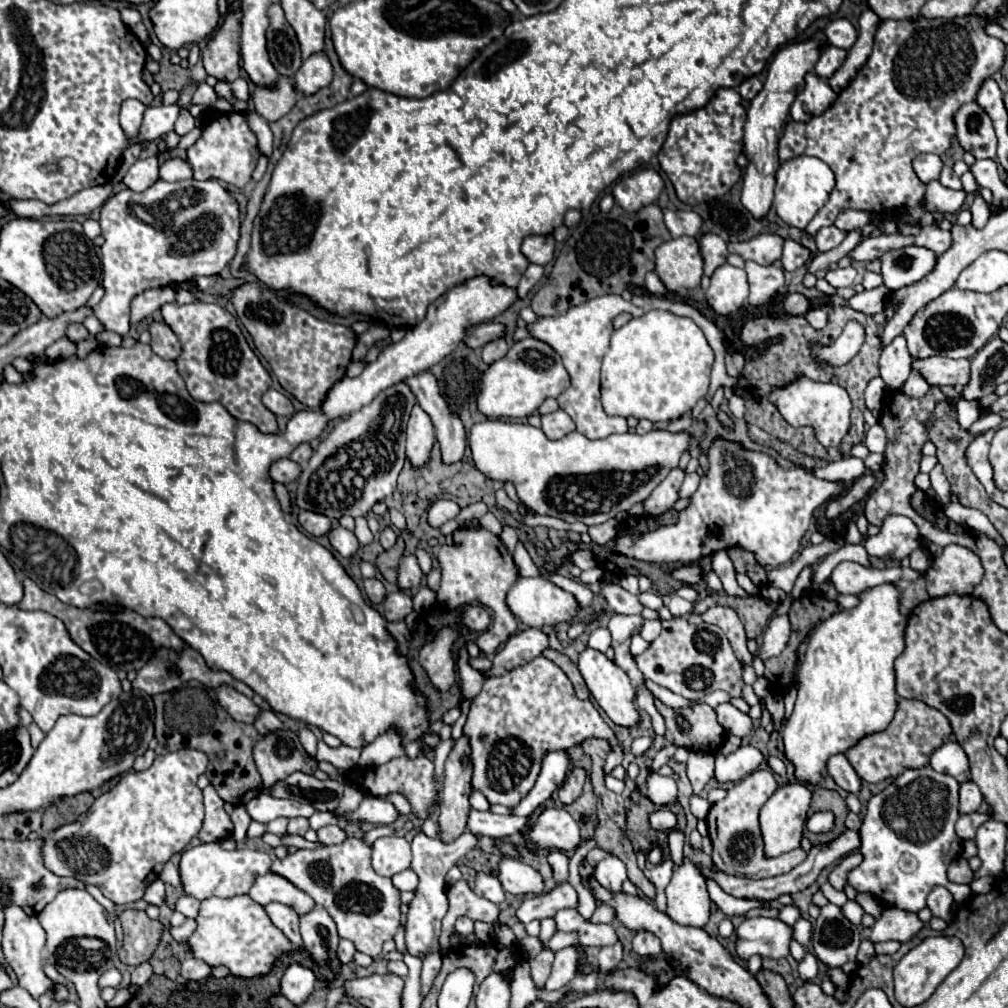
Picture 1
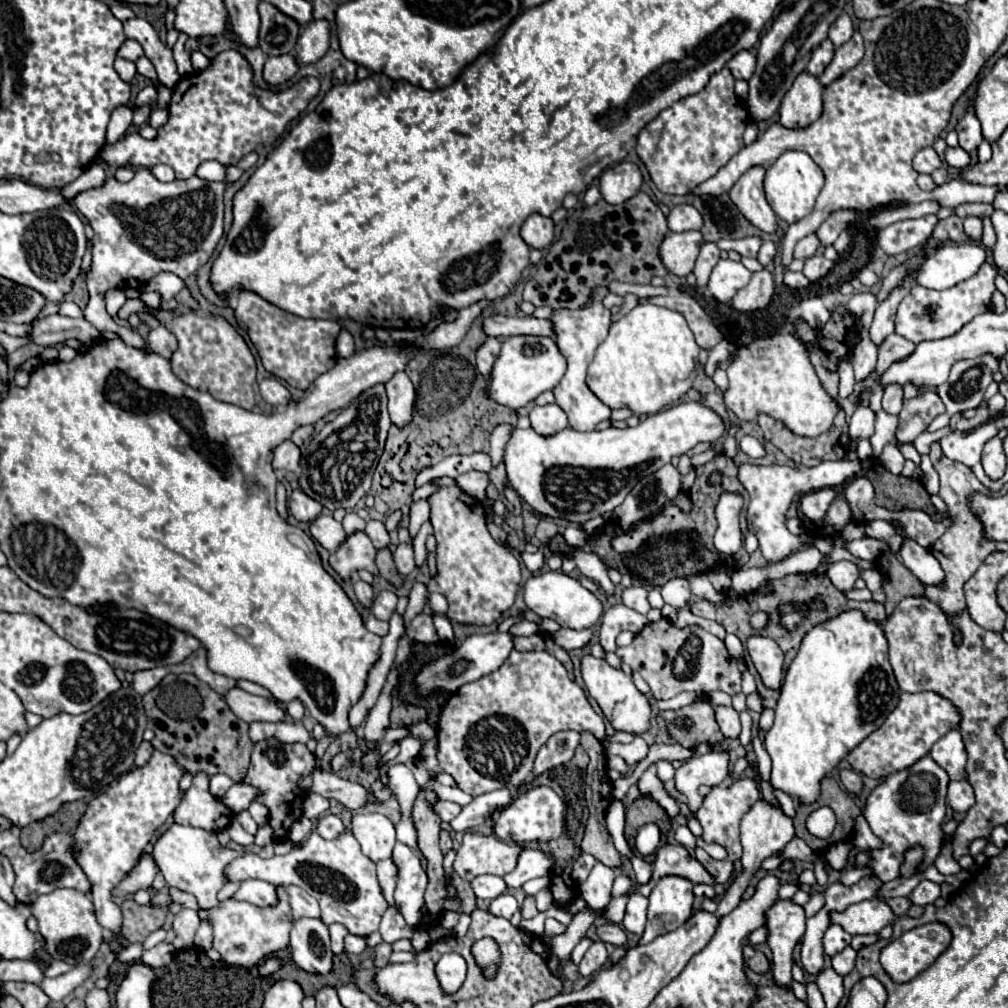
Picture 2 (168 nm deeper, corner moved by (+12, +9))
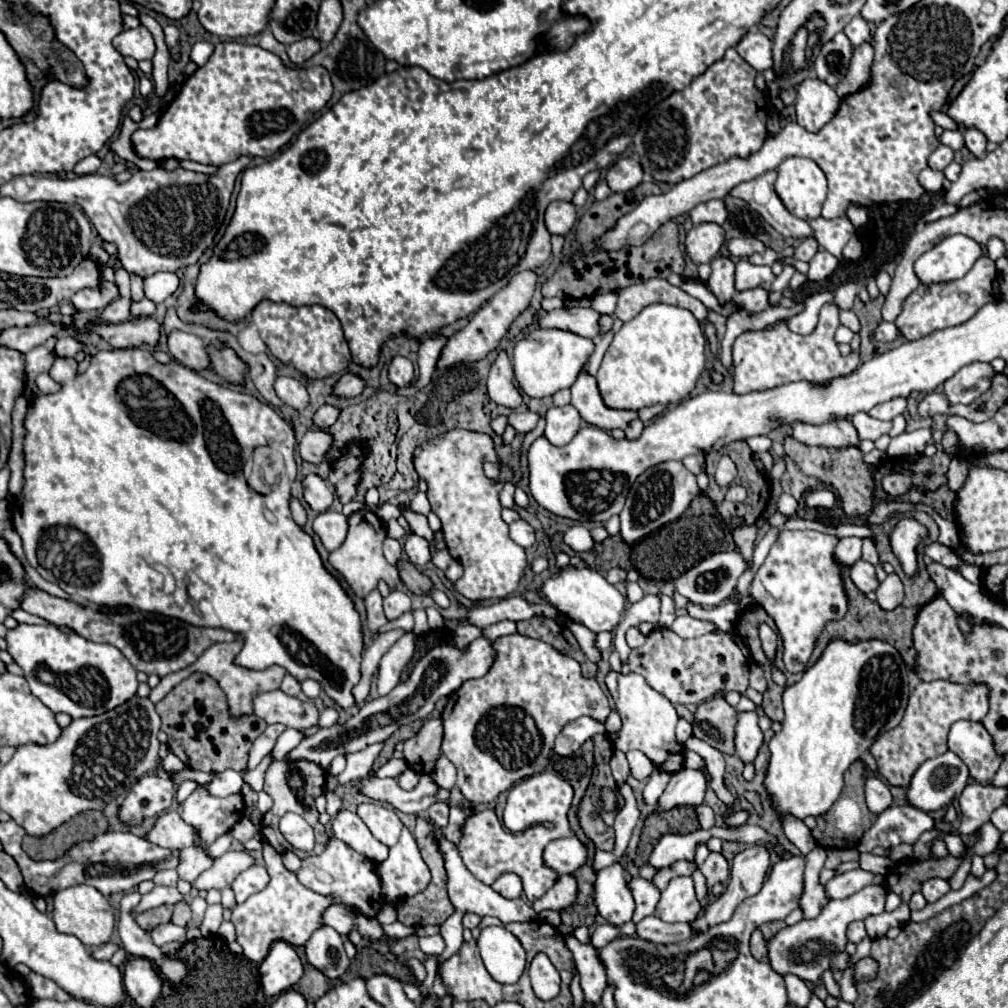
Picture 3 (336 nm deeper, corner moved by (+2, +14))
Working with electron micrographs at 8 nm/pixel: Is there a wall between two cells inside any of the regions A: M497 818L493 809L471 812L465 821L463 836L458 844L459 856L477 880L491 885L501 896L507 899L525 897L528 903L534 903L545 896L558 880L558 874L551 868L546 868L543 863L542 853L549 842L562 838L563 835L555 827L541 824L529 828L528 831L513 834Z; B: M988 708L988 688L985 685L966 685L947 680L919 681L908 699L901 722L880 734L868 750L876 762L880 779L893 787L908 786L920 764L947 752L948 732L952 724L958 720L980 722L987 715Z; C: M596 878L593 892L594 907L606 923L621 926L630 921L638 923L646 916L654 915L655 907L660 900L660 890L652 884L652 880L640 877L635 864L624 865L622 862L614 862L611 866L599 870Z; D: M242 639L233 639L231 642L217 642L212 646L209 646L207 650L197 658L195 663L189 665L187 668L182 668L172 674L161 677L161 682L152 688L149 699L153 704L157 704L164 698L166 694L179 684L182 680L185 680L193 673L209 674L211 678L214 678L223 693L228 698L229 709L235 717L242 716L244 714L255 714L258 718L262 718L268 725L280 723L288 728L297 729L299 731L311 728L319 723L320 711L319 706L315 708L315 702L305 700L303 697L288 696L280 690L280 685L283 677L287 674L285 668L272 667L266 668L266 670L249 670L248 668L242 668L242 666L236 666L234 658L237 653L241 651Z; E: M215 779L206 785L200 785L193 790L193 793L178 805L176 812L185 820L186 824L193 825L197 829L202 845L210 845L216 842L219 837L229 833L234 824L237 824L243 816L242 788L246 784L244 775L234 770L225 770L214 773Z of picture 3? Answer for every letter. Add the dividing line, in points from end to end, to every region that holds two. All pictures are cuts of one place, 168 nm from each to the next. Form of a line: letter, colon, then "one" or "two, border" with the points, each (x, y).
A: two, border (489, 884), (504, 871), (514, 872), (522, 882), (524, 896)
B: one
C: two, border (626, 865), (625, 868), (631, 877), (629, 887), (634, 904), (632, 920)
D: two, border (278, 689), (259, 691), (251, 699), (252, 713)
E: two, border (204, 785), (215, 796), (224, 797), (231, 794), (240, 794)

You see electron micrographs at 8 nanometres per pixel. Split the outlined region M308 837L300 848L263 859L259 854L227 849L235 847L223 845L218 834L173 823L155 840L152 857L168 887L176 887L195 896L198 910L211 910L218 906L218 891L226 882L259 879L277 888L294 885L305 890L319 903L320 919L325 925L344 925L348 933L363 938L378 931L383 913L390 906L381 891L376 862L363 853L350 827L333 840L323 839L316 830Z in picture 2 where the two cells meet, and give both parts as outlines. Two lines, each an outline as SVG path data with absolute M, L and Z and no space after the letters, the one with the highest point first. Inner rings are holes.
M173 823L153 844L152 857L163 874L168 887L191 893L197 898L198 910L211 910L218 906L218 891L226 885L226 867L236 857L245 854L243 850L233 851L233 846L223 845L218 834L190 826Z
M350 827L346 828L340 837L333 840L323 839L316 830L302 842L300 848L293 848L285 855L275 855L269 859L263 859L258 855L249 852L243 856L236 857L234 861L227 864L226 867L226 882L242 882L244 879L259 879L267 881L277 888L288 887L294 885L305 890L311 897L319 903L321 912L321 921L325 925L341 924L348 929L348 933L358 937L366 938L374 931L379 930L379 925L383 913L390 906L385 899L380 882L376 874L376 862L371 861L367 855L363 853L359 842L355 839Z

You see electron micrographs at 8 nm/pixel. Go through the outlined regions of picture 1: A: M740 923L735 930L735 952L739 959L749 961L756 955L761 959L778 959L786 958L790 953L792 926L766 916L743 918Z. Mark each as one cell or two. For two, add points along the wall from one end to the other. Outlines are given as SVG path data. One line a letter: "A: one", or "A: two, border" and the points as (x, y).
A: one

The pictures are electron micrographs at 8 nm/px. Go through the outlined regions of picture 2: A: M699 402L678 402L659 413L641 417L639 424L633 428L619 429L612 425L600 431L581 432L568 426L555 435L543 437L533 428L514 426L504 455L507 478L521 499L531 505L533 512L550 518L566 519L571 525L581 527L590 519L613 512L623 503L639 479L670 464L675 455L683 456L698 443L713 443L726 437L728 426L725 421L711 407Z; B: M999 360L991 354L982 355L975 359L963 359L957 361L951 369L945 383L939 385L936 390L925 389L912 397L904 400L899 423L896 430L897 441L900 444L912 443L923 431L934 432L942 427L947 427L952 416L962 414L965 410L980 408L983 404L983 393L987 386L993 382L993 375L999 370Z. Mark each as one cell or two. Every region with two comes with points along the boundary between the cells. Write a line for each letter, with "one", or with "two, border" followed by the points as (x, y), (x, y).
A: one
B: two, border (936, 390), (935, 392), (944, 405), (945, 411), (938, 415), (926, 429)

